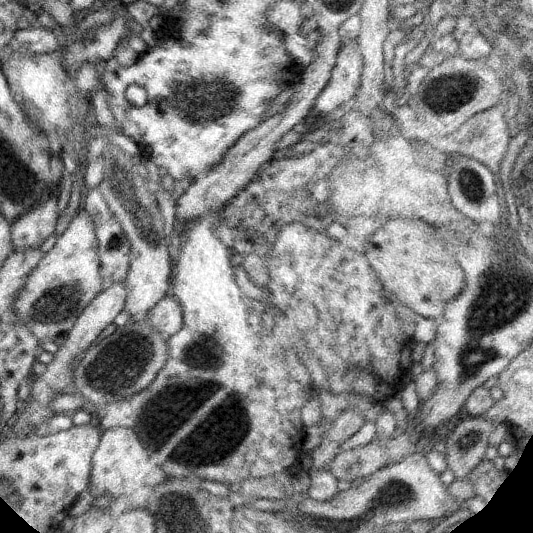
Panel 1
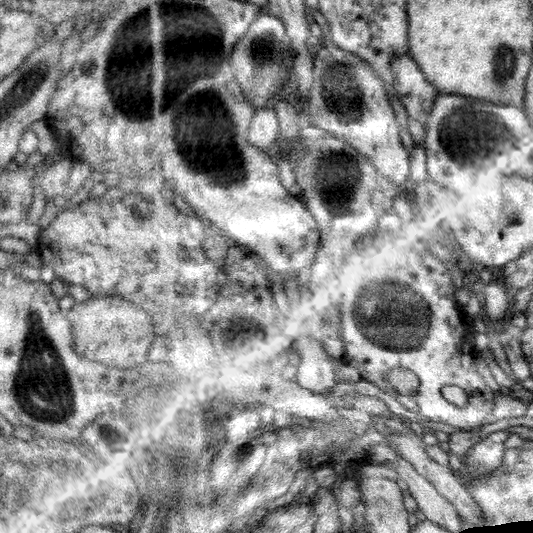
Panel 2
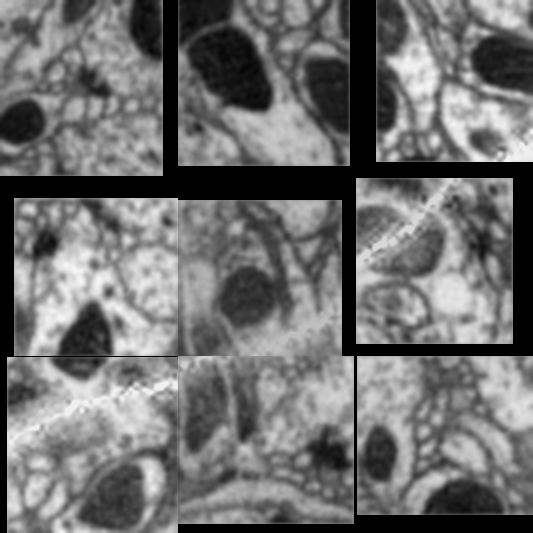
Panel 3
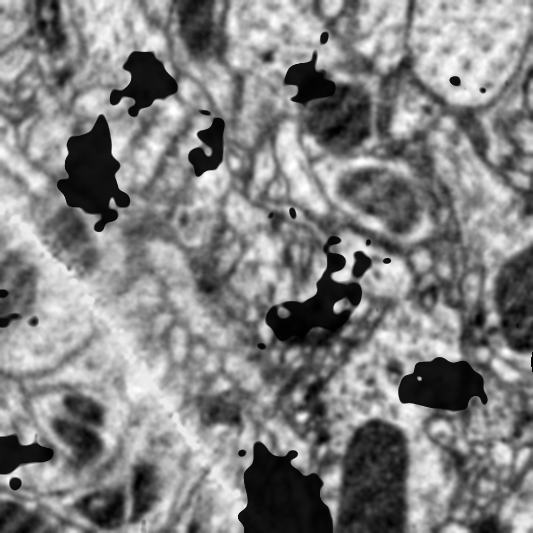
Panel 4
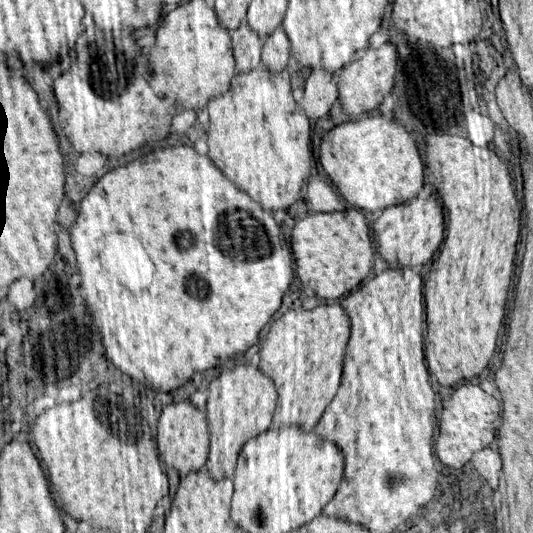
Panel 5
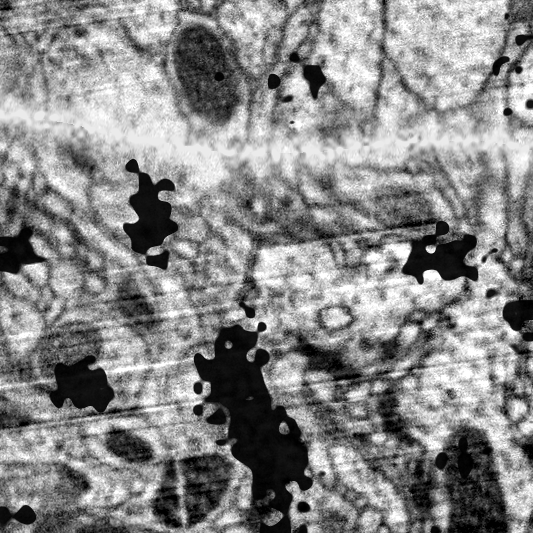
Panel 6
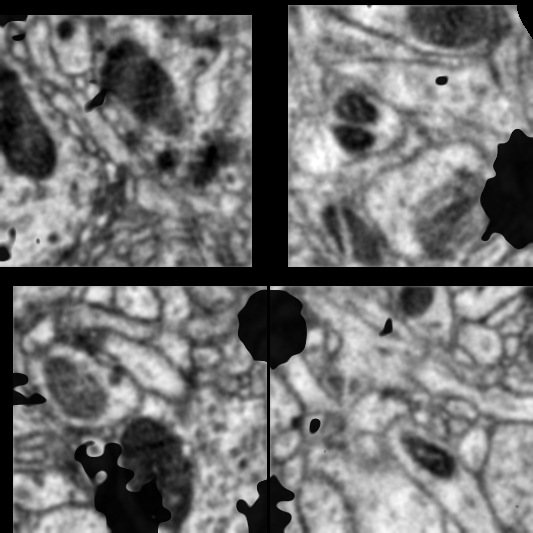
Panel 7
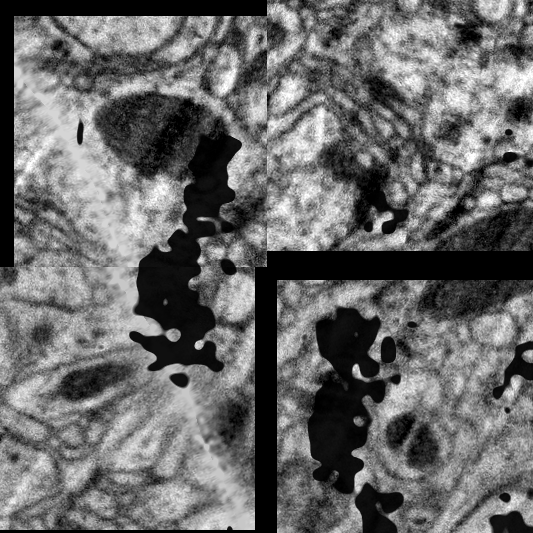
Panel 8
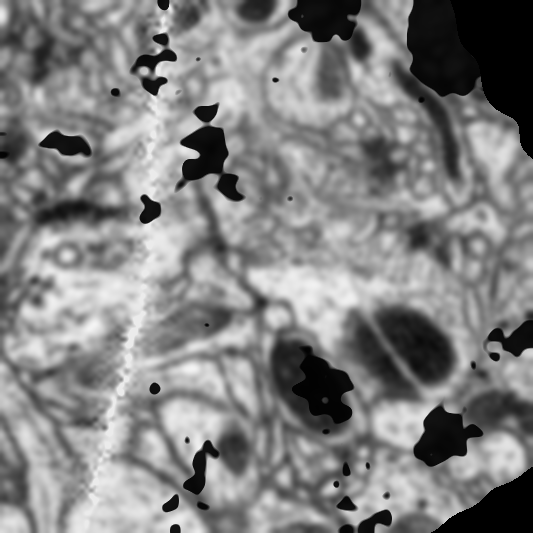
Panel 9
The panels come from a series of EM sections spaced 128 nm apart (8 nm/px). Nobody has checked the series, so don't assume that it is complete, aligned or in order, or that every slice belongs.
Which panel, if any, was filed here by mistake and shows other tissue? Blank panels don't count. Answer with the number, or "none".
5

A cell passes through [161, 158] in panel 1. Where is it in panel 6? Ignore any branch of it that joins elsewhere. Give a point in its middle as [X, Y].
[296, 282]

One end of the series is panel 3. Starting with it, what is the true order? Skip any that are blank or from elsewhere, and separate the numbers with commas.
3, 2, 1, 9, 6, 4, 7, 8

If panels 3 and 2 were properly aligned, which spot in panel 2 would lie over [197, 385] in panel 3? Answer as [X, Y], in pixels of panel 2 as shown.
[173, 467]

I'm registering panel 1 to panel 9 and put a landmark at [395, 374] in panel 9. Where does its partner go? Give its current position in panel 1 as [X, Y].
[171, 429]

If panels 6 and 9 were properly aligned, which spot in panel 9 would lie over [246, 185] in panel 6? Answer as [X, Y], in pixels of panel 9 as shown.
[258, 288]

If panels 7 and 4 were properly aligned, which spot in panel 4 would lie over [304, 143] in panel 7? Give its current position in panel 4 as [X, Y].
[149, 418]

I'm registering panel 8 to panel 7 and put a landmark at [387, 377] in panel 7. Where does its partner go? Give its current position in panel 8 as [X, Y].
[161, 386]

